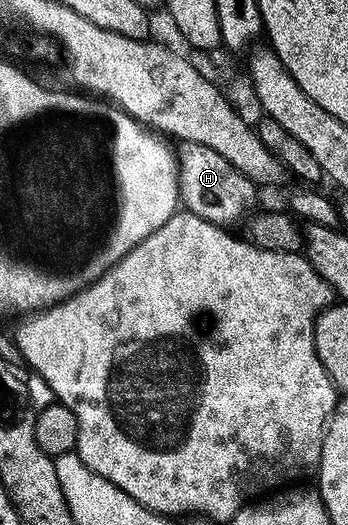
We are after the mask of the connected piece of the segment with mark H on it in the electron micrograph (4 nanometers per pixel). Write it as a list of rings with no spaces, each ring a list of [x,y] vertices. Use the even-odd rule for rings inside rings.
[[[186,140],[179,147],[175,149],[179,203],[187,211],[211,224],[232,226],[228,224],[234,223],[235,220],[243,221],[246,213],[253,207],[251,204],[256,200],[257,185],[234,166],[230,166],[230,162],[226,162],[226,158],[218,154],[218,150],[210,150],[210,146]]]

